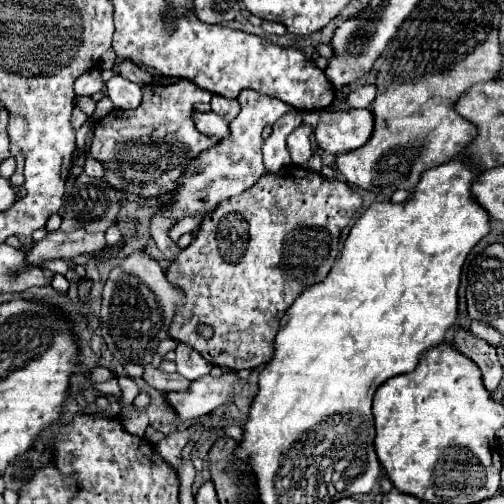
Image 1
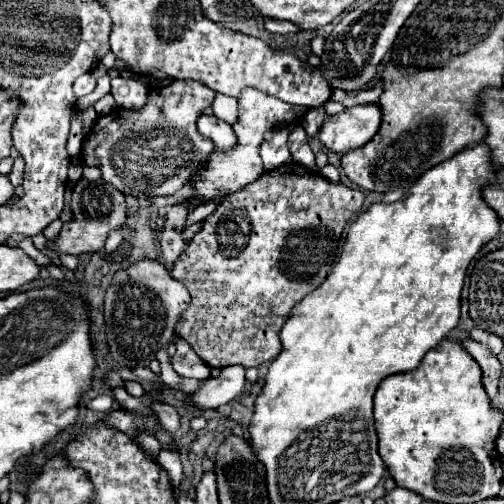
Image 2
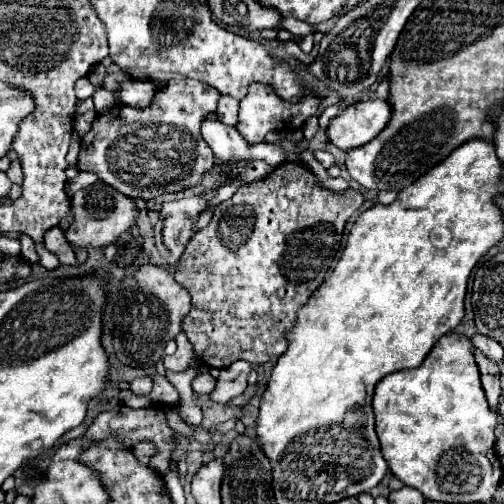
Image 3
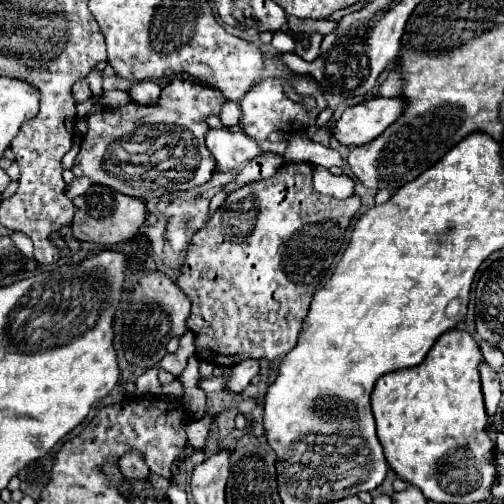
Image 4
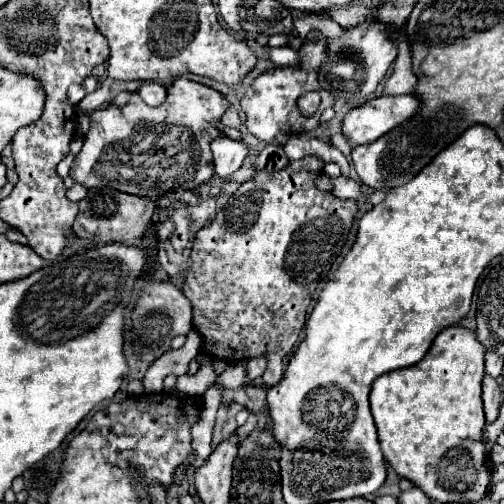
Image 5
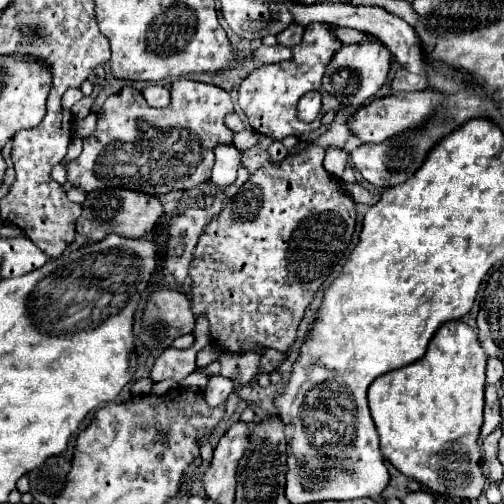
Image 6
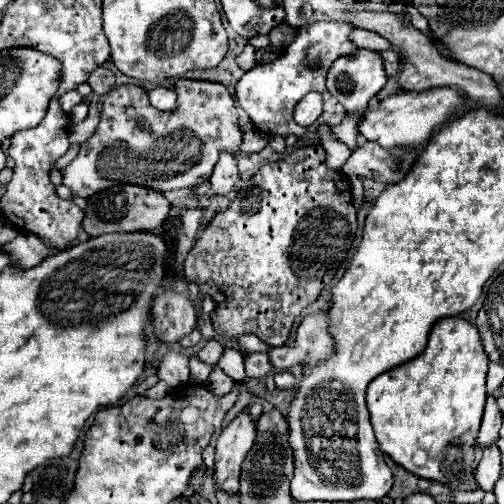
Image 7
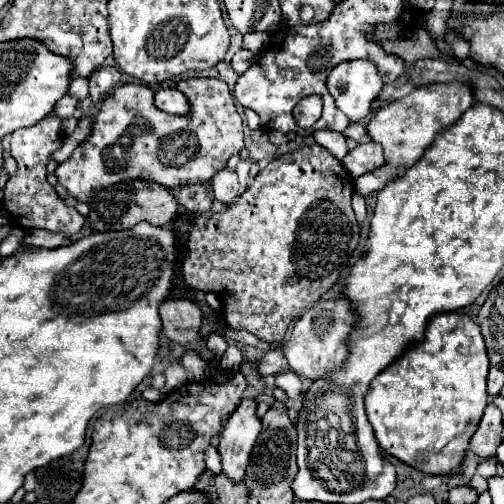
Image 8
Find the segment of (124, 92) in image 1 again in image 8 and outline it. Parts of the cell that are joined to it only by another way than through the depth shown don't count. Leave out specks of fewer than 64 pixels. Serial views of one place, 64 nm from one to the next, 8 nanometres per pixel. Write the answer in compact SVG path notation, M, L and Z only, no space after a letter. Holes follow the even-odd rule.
M160 88L154 96L156 108L168 112L168 114L184 114L188 112L188 100L184 100L184 94L176 88Z

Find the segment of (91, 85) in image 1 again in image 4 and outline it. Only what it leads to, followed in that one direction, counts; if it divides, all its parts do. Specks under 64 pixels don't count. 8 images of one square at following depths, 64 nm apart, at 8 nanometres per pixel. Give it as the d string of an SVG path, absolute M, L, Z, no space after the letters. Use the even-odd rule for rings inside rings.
M80 80L74 84L74 100L76 102L84 102L90 98L90 86L86 80Z

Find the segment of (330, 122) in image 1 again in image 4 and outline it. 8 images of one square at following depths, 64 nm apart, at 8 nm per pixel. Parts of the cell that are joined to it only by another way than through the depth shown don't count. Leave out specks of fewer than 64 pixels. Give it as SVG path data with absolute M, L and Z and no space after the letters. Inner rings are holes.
M370 98L344 110L334 122L332 136L340 144L368 144L378 138L394 120L400 118L404 100L398 98Z

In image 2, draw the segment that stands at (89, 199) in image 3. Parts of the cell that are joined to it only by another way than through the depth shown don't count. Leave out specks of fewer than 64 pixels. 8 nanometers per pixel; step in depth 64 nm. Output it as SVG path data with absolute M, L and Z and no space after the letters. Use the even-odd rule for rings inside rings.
M80 178L72 190L70 198L72 208L72 220L66 222L58 234L56 240L52 240L48 246L58 254L82 254L82 252L102 252L104 242L110 230L118 230L126 222L126 202L124 194L112 188L108 182L98 180L90 182L86 178Z

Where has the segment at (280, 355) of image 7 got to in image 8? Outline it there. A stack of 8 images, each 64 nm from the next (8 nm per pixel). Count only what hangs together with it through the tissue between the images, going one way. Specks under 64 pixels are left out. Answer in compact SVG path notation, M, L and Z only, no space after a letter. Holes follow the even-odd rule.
M336 298L336 300L326 300L318 302L312 308L304 312L302 318L296 320L292 336L288 342L282 344L282 352L288 360L288 366L304 376L304 380L312 382L320 376L324 376L330 370L336 370L346 356L346 340L350 336L350 330L354 328L354 314L348 308L348 300Z

